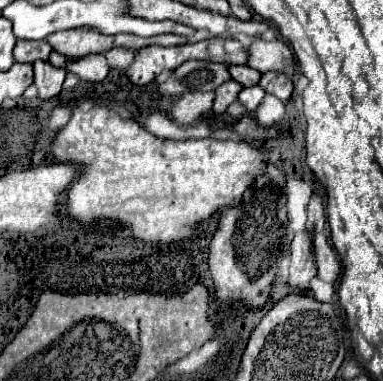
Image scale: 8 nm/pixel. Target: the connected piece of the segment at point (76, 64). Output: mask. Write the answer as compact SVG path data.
M51 53L49 63L53 67L61 67L65 71L75 73L83 81L93 81L93 83L103 81L109 73L109 65L107 65L105 55L87 55L81 59L67 59L59 53Z

